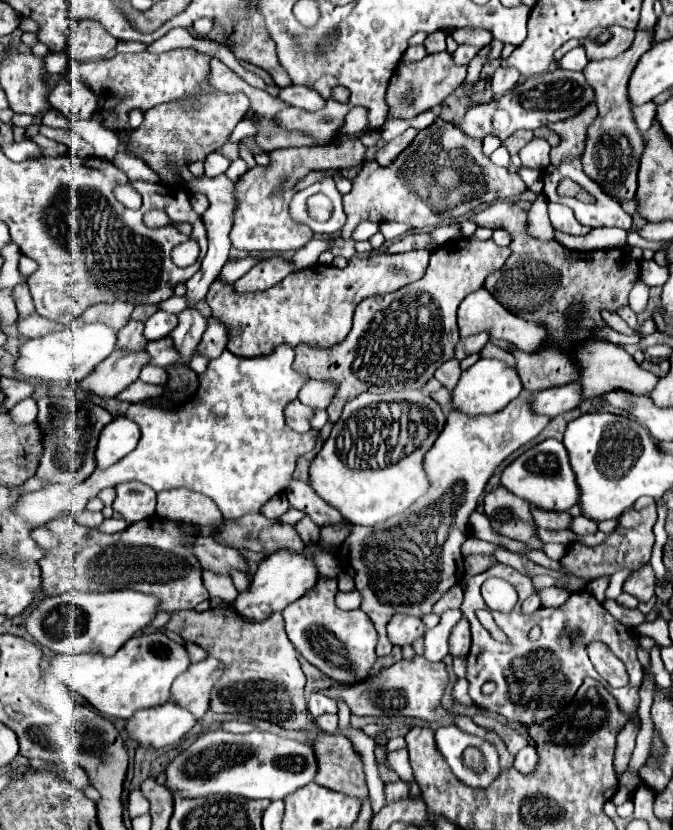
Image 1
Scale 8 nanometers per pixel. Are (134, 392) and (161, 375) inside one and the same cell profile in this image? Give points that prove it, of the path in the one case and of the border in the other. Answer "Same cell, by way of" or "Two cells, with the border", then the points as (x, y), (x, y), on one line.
Two cells, with the border (139, 379), (147, 384), (164, 385)

